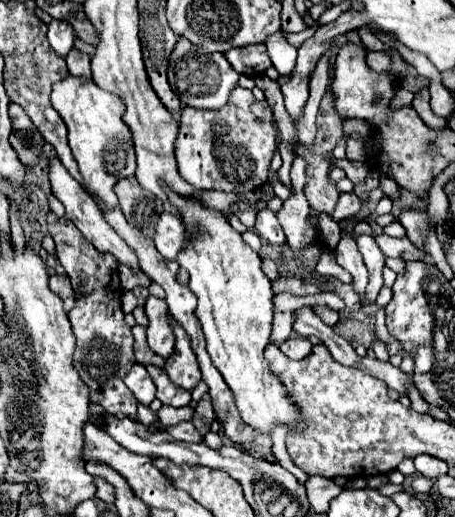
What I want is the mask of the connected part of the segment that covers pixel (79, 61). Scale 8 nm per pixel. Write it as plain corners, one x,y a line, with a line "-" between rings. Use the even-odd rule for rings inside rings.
73,47
65,59
67,59
69,73
73,73
73,75
81,75
81,77
89,77
89,75
91,75
91,67
89,67
91,57
89,57
87,53
81,53
79,49

